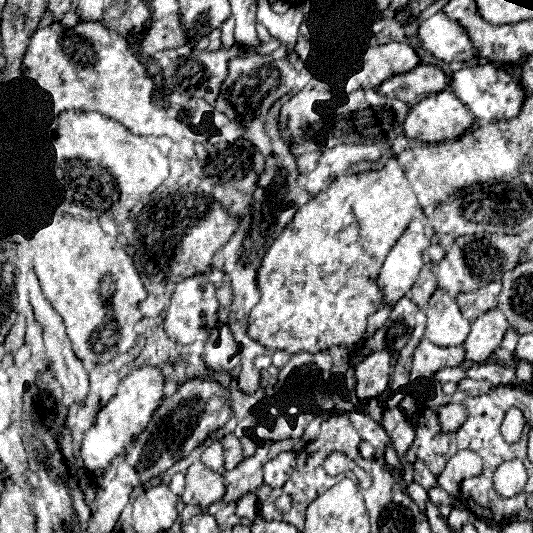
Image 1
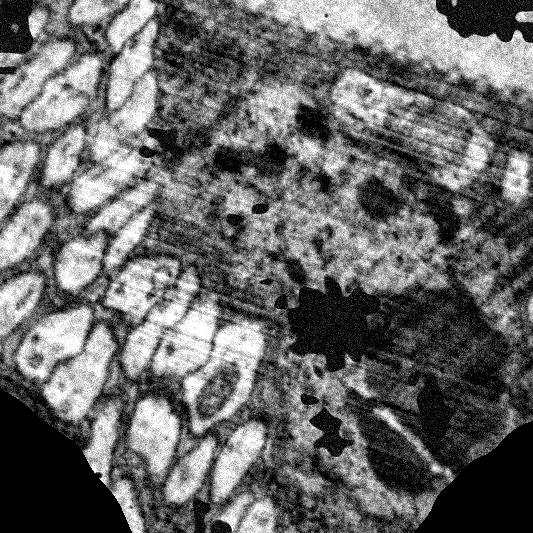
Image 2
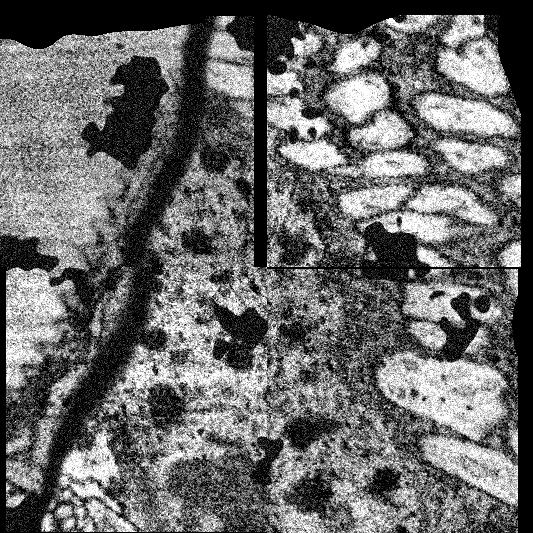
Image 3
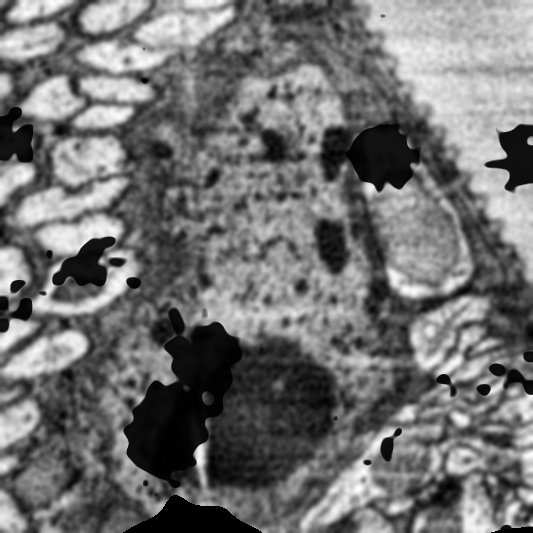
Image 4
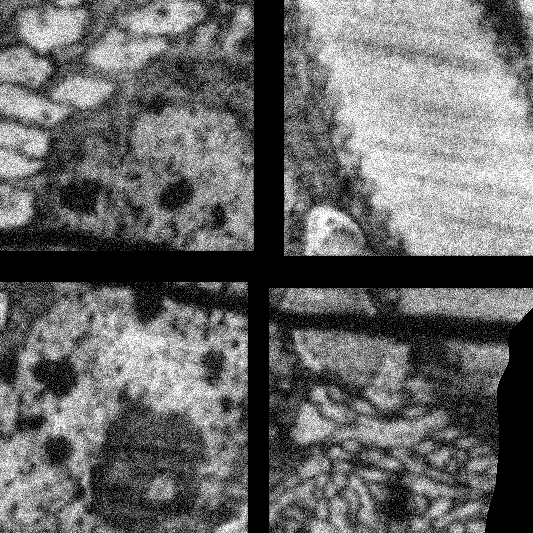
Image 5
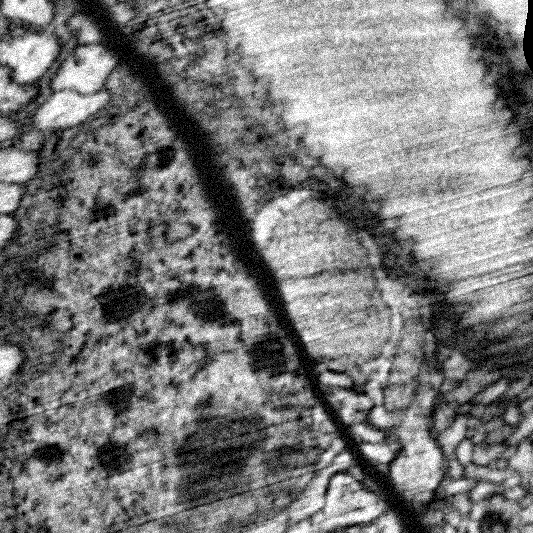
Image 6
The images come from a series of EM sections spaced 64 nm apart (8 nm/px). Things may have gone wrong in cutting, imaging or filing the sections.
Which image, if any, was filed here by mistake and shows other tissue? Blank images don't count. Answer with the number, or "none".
1

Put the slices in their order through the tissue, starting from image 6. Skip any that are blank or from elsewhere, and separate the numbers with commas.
6, 3, 5, 4, 2

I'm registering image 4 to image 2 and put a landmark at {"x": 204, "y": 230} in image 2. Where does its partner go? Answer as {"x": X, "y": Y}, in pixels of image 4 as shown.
{"x": 185, "y": 157}

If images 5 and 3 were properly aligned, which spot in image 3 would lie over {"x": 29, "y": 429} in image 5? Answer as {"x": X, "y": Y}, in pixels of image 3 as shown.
{"x": 337, "y": 482}

